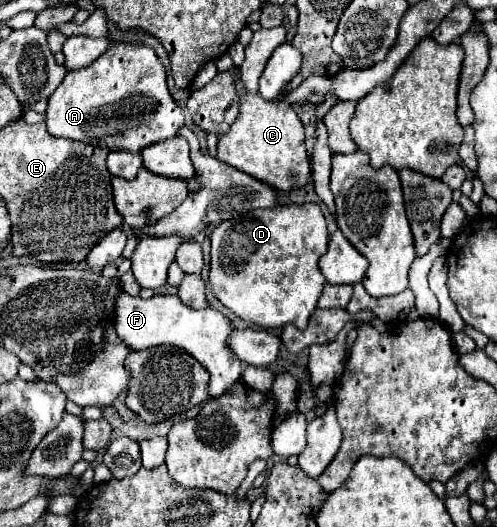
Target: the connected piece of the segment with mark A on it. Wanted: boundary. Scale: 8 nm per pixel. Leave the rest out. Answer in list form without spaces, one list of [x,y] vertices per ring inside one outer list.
[[[114,43],[92,65],[68,71],[46,109],[50,135],[106,145],[110,151],[138,153],[152,143],[172,139],[182,125],[184,113],[168,93],[164,65],[144,45]]]

